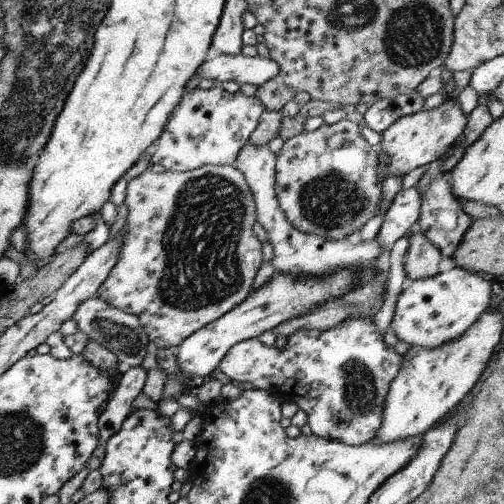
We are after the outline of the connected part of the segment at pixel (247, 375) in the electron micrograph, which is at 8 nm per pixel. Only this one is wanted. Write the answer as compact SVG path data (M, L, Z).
M345 318L342 322L330 327L327 330L316 330L316 329L304 329L300 328L299 330L293 332L289 335L281 350L275 348L275 346L267 346L261 343L258 339L247 339L243 342L238 342L234 344L227 350L227 354L221 359L221 362L218 364L218 370L220 370L226 380L232 381L240 385L242 382L247 382L251 384L253 389L264 390L275 396L278 391L288 391L291 397L291 402L293 402L299 409L303 410L306 414L306 423L309 426L309 430L315 436L319 438L325 438L325 440L333 440L339 443L343 443L349 446L355 446L357 444L363 444L367 441L371 441L379 424L381 424L381 412L383 412L383 400L387 396L387 391L389 388L389 383L395 378L400 366L402 357L399 356L391 347L383 342L383 335L379 333L376 329L372 318Z

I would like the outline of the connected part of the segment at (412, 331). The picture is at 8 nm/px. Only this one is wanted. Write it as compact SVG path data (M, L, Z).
M457 266L429 278L406 281L397 296L390 327L395 332L397 340L407 342L409 346L435 348L441 342L451 342L451 340L459 338L479 318L479 314L483 314L487 310L491 296L491 288L489 288L487 281L475 272L464 271Z

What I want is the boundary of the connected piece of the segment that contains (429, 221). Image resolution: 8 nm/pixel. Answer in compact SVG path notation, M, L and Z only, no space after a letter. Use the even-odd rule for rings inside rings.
M443 157L430 162L415 184L419 186L419 192L421 192L421 206L419 206L416 227L439 250L441 256L450 258L451 254L457 250L463 234L471 226L473 220L463 213L461 206L454 200L448 176L441 170L441 160Z

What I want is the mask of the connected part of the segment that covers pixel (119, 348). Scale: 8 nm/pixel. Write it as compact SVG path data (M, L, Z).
M96 296L83 300L77 306L68 327L74 331L83 332L88 340L93 340L99 346L103 346L105 350L112 352L117 358L119 366L123 369L139 366L145 358L146 346L149 342L143 328L139 326L137 318L109 306L107 302L101 302Z

